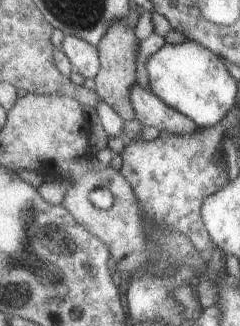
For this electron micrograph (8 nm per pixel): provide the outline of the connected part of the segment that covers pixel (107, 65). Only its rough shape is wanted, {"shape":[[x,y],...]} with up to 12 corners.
{"shape":[[112,22],[98,44],[96,92],[126,122],[138,118],[136,30]]}

